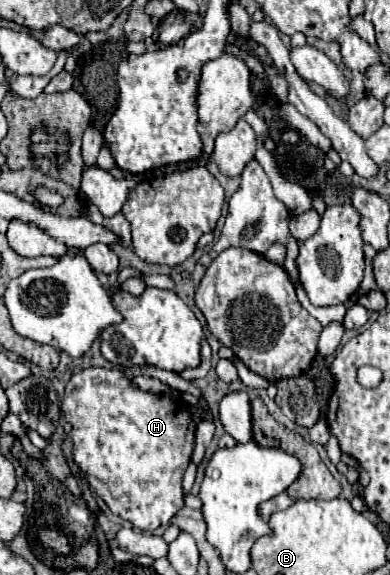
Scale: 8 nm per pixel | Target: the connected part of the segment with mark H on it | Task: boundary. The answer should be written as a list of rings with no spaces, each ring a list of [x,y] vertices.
[[[90,367],[72,375],[62,413],[72,425],[74,461],[110,511],[142,531],[170,523],[184,507],[182,477],[196,431],[184,401],[134,389],[120,369]]]

